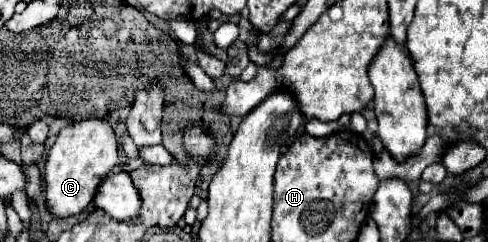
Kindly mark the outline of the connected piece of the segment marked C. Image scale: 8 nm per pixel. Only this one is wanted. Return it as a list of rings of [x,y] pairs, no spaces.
[[[86,119],[60,129],[46,153],[44,207],[52,219],[68,219],[82,213],[94,199],[100,181],[118,165],[118,139],[104,119]]]

